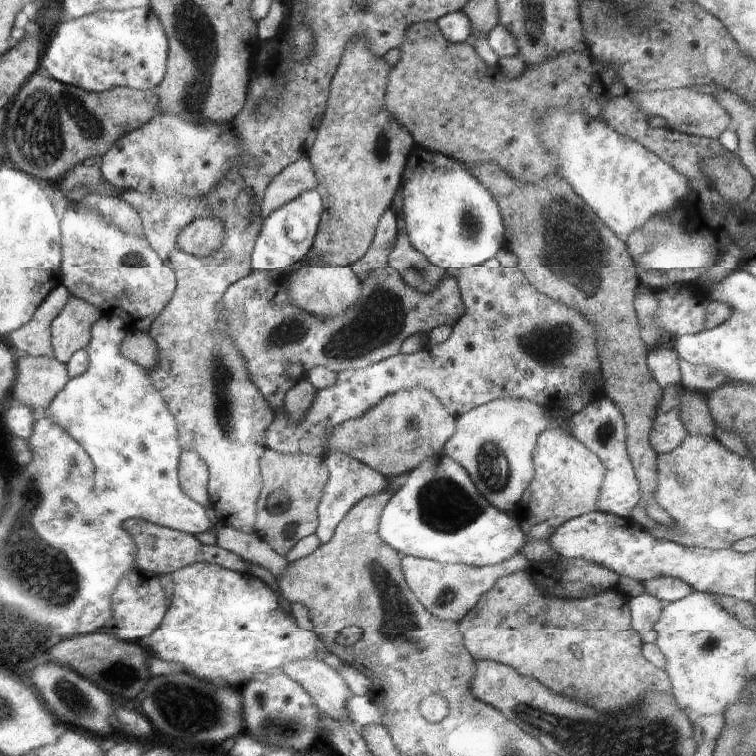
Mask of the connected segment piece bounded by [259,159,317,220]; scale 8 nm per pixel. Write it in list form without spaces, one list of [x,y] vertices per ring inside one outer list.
[[[307,159],[291,163],[270,180],[261,203],[260,217],[266,219],[303,191],[315,190],[316,186],[315,175]]]

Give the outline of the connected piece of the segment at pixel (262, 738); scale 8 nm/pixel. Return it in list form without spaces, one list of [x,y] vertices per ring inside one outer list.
[[[282,668],[270,672],[257,673],[243,686],[243,716],[246,718],[245,732],[259,742],[292,749],[298,755],[316,747],[315,740],[319,737],[319,714],[310,696],[297,688],[290,676],[284,674]]]

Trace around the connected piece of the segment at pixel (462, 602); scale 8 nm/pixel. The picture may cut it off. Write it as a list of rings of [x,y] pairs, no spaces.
[[[516,554],[510,562],[484,567],[475,567],[463,563],[446,563],[434,559],[420,559],[411,555],[401,558],[401,570],[405,582],[411,586],[416,599],[423,605],[423,608],[427,612],[432,612],[436,618],[452,620],[456,624],[466,612],[470,612],[478,604],[480,594],[489,592],[494,587],[500,576],[524,572],[528,566],[530,566],[530,562],[526,560],[524,554]]]

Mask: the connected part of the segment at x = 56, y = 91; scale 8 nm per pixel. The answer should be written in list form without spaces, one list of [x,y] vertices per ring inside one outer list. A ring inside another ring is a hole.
[[[36,71],[14,96],[6,112],[2,144],[14,168],[44,184],[56,185],[74,166],[88,158],[101,157],[118,138],[143,128],[156,114],[159,114],[156,90],[138,92],[116,87],[104,92],[84,92]]]

